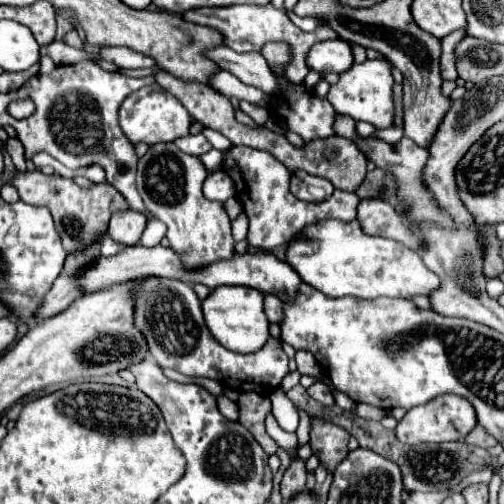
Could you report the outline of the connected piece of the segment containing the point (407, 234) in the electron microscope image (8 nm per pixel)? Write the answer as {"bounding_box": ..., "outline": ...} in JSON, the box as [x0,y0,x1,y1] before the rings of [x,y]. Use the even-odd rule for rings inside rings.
{"bounding_box":[357,200,423,250],"outline":[[[361,200],[357,208],[357,220],[363,232],[367,232],[369,236],[393,238],[413,250],[419,250],[423,246],[419,236],[401,222],[395,208],[385,200]]]}

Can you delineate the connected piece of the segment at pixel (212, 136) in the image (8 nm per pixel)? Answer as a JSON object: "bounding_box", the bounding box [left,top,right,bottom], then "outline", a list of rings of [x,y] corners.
{"bounding_box":[201,128,232,152],"outline":[[[204,128],[201,133],[207,138],[213,148],[217,150],[225,152],[232,147],[231,142],[229,142],[227,138],[225,138],[221,133],[215,130],[211,130],[210,128]]]}

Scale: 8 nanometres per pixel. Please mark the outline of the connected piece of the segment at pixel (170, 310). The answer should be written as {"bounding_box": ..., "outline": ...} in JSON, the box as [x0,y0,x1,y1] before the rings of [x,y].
{"bounding_box":[133,278,289,396],"outline":[[[143,278],[133,280],[133,284],[139,296],[135,326],[145,334],[149,352],[161,368],[173,368],[191,378],[213,378],[237,392],[259,392],[263,396],[277,390],[287,376],[289,358],[281,350],[281,342],[275,338],[269,338],[269,342],[253,354],[235,354],[213,340],[203,320],[201,302],[189,284],[171,278]]]}

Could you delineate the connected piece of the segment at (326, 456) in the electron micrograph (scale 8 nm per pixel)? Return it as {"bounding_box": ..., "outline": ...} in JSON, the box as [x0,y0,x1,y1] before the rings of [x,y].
{"bounding_box":[311,418,349,472],"outline":[[[319,418],[311,420],[311,450],[319,456],[321,466],[327,472],[333,472],[335,466],[347,456],[349,432],[337,424],[323,422]]]}

